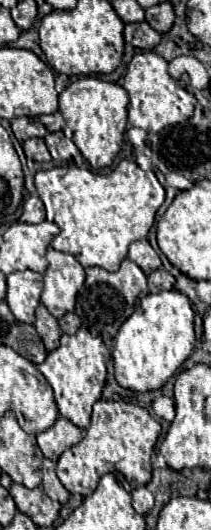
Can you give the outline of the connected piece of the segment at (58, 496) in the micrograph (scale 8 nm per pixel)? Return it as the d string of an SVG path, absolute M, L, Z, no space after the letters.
M43 459L43 483L41 483L41 487L43 487L43 491L51 497L51 499L55 499L55 501L59 501L61 505L65 505L67 503L67 499L69 499L69 491L63 487L63 483L57 479L57 475L55 475L55 463L53 461L49 461L49 459Z

